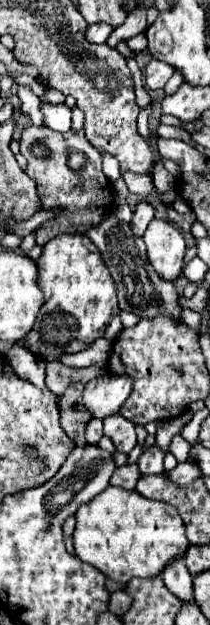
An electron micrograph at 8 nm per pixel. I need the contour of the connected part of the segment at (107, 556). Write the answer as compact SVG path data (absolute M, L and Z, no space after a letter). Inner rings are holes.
M110 485L90 503L80 505L74 547L80 561L96 567L116 583L128 583L132 577L156 577L168 563L182 559L190 547L184 531L184 521L172 505Z

